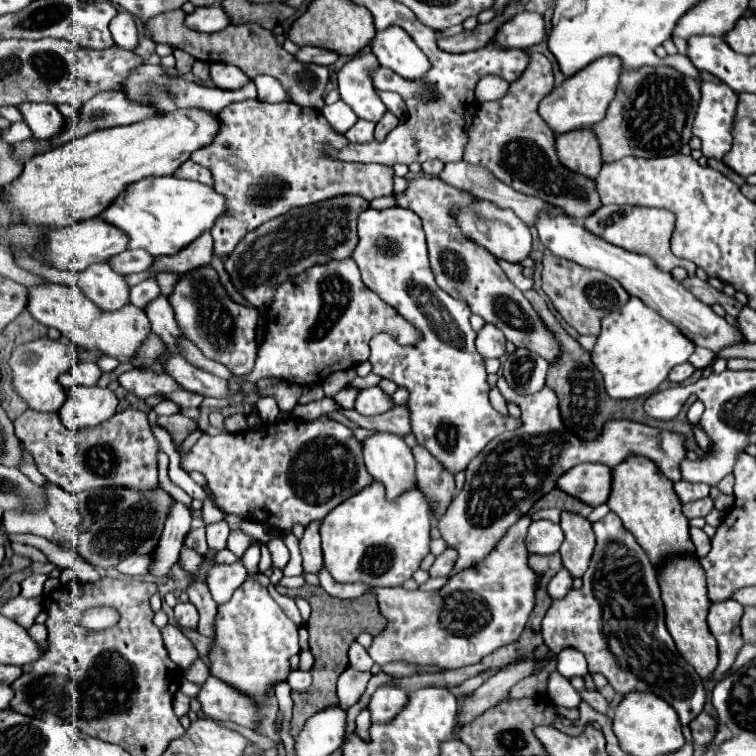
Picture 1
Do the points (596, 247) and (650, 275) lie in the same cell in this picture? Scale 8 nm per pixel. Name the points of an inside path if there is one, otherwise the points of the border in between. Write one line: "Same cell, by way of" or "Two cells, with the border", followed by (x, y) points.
Same cell, by way of (599, 252)

